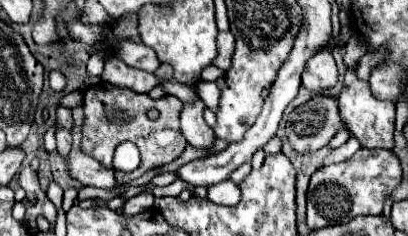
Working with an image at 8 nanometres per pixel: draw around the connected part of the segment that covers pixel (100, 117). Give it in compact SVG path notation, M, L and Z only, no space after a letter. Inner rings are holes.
M101 81L99 85L93 85L93 87L85 89L83 109L85 109L85 121L83 121L81 149L85 153L89 153L91 157L95 157L97 161L101 161L101 165L105 165L107 169L113 169L111 167L113 151L123 141L131 141L139 147L141 165L131 173L115 171L115 179L121 181L121 183L131 183L131 181L139 179L153 165L171 163L173 159L181 156L185 145L187 145L187 141L179 131L179 113L183 109L183 103L173 95L165 95L165 97L155 101L149 95L141 95L141 93L131 91L131 89L115 87L111 83ZM153 107L159 111L157 119L147 117L149 109L153 109Z

